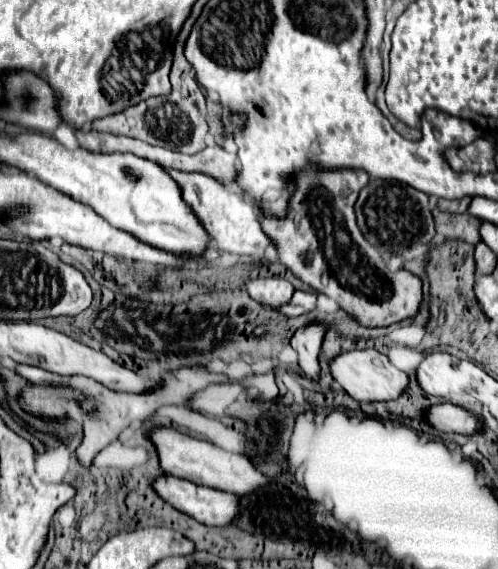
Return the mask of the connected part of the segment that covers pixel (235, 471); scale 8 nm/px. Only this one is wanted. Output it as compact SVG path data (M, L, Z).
M153 427L147 437L155 445L159 465L161 465L163 473L167 473L167 475L181 477L181 479L187 479L187 481L193 481L199 485L209 485L213 489L229 491L235 495L253 493L255 489L269 483L269 479L265 475L261 475L245 455L229 453L225 449L215 447L209 441L201 441L201 439L183 435L171 427Z

